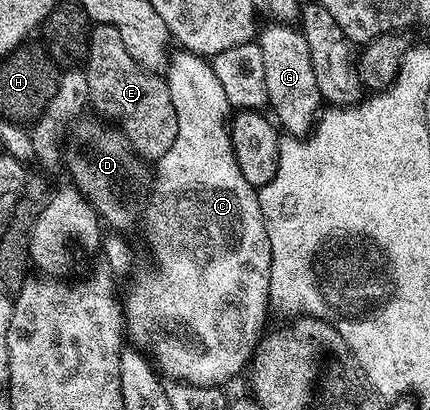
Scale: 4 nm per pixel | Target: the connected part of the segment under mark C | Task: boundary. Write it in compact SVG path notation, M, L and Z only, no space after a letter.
M176 50L176 53L169 55L166 60L166 95L174 101L174 110L178 113L178 138L174 138L174 146L170 146L170 150L166 150L166 154L160 157L159 160L155 161L154 168L156 168L156 174L159 178L160 184L160 200L156 200L152 204L152 246L156 249L158 254L157 266L160 267L160 272L156 272L148 280L148 285L144 288L144 301L136 304L131 309L127 309L127 323L132 324L137 328L138 331L144 335L146 343L152 347L151 355L155 357L159 367L165 370L165 375L172 377L177 380L185 380L188 384L211 384L213 386L224 386L227 385L227 380L231 376L239 374L240 370L244 369L249 365L252 353L256 350L256 345L259 344L262 333L265 331L264 323L268 320L268 304L270 305L270 293L272 290L272 251L270 250L270 238L266 234L266 226L264 225L264 219L262 218L262 210L260 209L260 197L257 189L250 186L250 182L246 182L246 178L242 175L242 170L238 170L238 158L234 158L234 150L232 149L232 137L230 135L230 105L226 98L226 93L222 91L222 82L218 82L218 74L214 74L211 63L205 57L197 56L194 52L187 52L185 50Z

